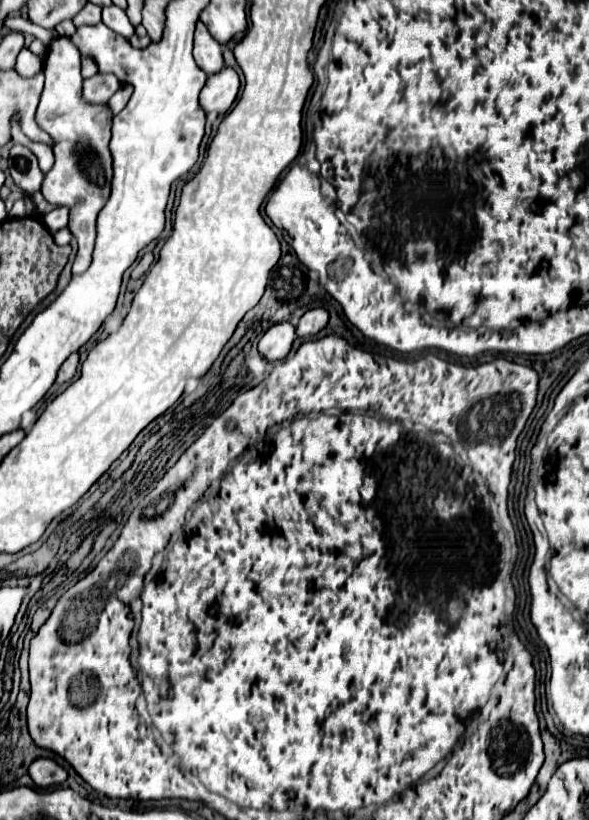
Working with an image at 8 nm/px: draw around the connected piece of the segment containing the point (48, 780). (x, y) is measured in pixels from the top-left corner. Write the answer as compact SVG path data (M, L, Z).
M37 758L29 766L29 776L39 788L47 788L47 786L61 784L67 780L67 772L51 758Z

